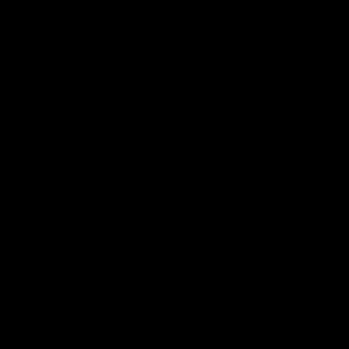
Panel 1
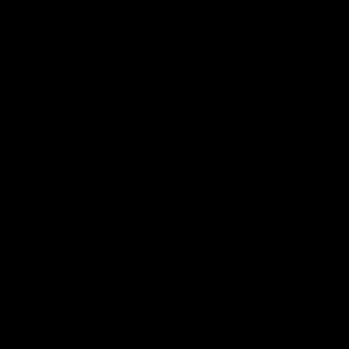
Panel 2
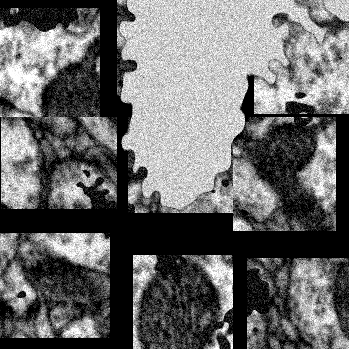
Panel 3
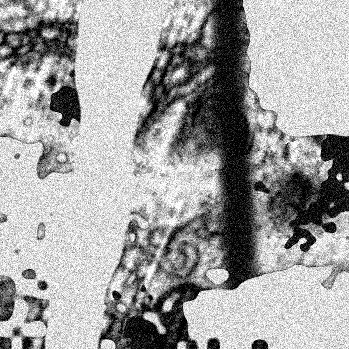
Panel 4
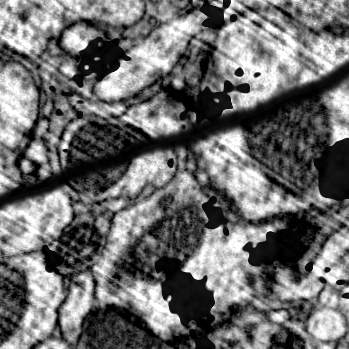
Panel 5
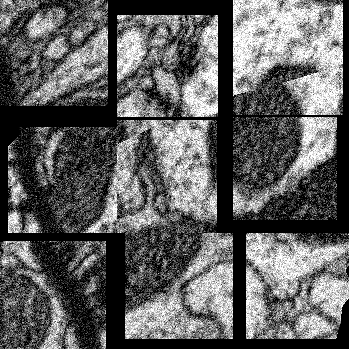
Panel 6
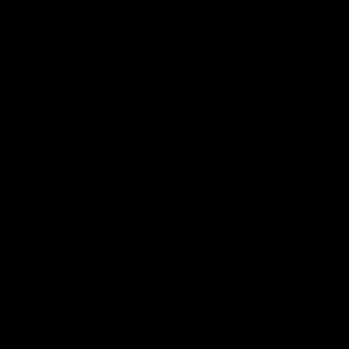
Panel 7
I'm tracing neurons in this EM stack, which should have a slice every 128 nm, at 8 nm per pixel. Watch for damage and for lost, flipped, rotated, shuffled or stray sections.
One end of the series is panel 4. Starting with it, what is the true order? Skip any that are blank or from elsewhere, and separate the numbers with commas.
4, 3, 5, 6

